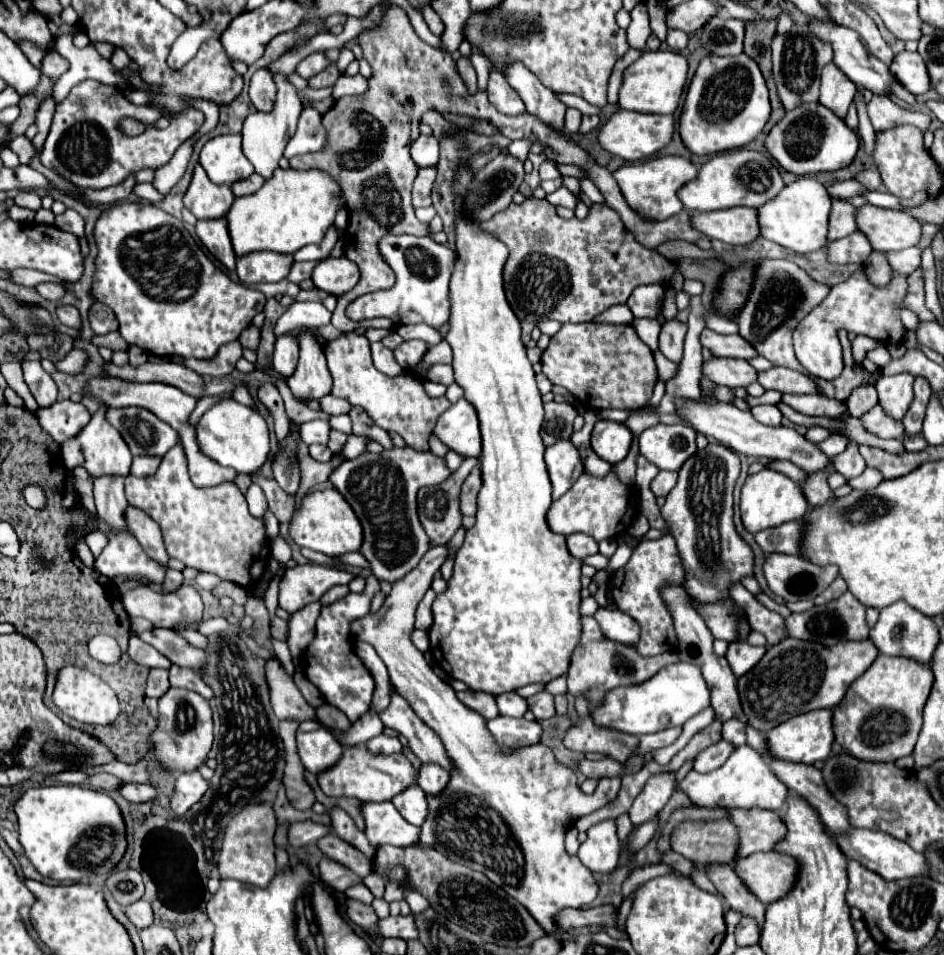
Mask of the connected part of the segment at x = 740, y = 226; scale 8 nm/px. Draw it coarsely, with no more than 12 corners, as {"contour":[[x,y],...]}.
{"contour":[[759,211],[693,213],[695,229],[729,245],[759,239]]}

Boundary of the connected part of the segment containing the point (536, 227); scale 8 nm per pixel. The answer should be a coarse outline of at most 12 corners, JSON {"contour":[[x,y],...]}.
{"contour":[[511,203],[483,229],[509,247],[519,321],[585,323],[673,261],[593,203],[563,219]]}

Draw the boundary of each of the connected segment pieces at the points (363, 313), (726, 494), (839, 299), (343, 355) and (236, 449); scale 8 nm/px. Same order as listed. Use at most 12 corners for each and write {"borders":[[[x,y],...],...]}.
{"borders":[[[387,235],[391,289],[347,305],[353,321],[395,325],[449,319],[456,254],[431,237]],[[711,441],[661,515],[685,591],[731,599],[755,557],[733,523],[741,461]],[[859,267],[797,325],[795,355],[811,375],[844,367],[839,329],[903,343],[909,275],[879,287]],[[365,335],[325,347],[333,397],[363,407],[413,449],[429,449],[451,407],[411,371],[373,367]],[[235,399],[197,423],[201,451],[237,473],[271,455],[267,421]]]}

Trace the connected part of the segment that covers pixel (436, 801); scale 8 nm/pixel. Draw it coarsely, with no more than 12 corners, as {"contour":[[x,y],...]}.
{"contour":[[431,547],[351,623],[455,771],[421,843],[537,919],[597,897],[565,853],[583,795],[543,745],[505,753],[409,639],[449,557]]}

